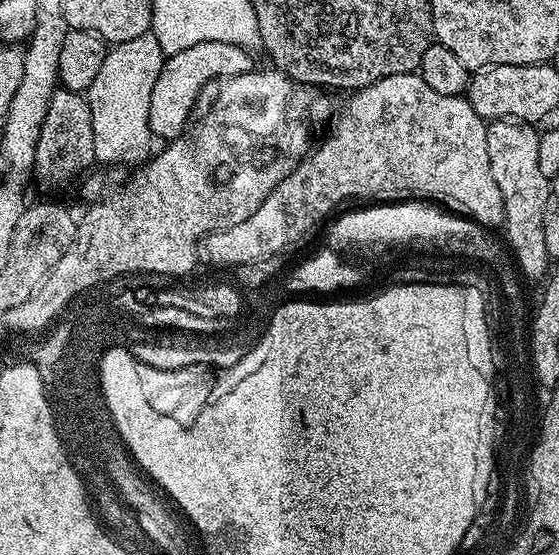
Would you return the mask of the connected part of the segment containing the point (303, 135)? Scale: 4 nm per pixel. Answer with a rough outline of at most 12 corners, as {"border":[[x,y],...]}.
{"border":[[251,68],[77,219],[18,318],[186,270],[311,149],[311,86]]}

